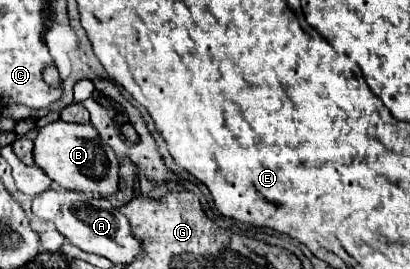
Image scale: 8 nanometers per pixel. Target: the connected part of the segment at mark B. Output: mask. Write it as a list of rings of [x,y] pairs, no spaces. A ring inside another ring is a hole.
[[[55,121],[39,129],[35,137],[33,159],[59,187],[71,191],[91,191],[103,197],[109,197],[119,187],[119,159],[115,151],[107,145],[101,145],[101,139],[91,123],[77,125]]]

